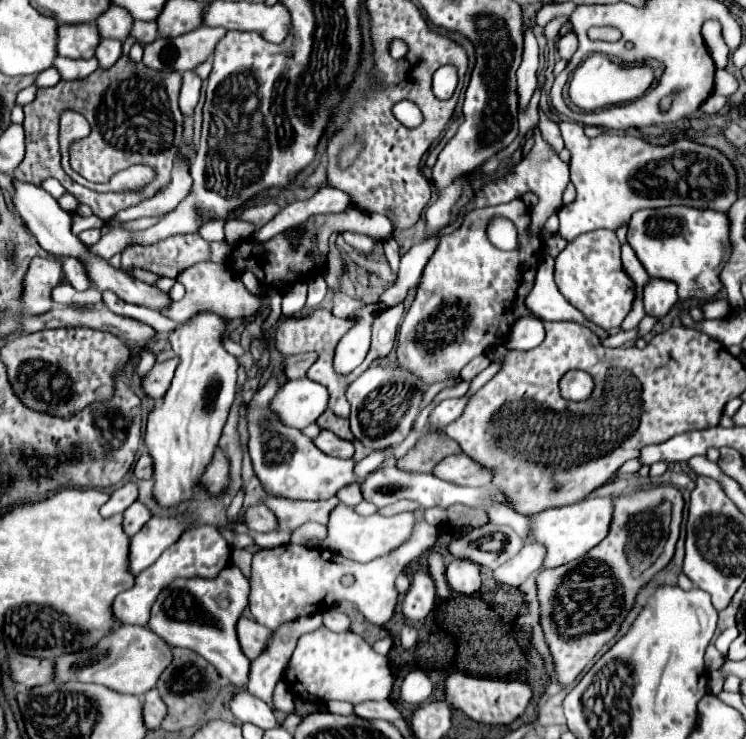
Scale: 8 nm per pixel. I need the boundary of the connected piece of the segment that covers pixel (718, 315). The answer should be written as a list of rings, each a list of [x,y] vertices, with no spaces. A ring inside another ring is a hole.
[[[712,299],[708,303],[702,305],[702,315],[704,319],[724,319],[730,313],[730,305],[728,301],[720,301],[720,299]]]

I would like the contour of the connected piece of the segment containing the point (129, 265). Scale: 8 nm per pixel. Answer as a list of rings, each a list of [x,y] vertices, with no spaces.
[[[176,235],[152,247],[128,247],[122,253],[122,269],[144,269],[158,277],[176,279],[194,263],[208,261],[208,241],[200,235]]]

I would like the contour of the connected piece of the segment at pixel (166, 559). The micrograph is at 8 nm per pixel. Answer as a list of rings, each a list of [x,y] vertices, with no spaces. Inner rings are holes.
[[[210,525],[186,531],[172,547],[168,547],[160,559],[150,565],[146,571],[136,575],[134,585],[128,591],[122,591],[112,603],[112,615],[126,625],[146,625],[150,617],[150,607],[156,601],[158,593],[176,577],[216,577],[224,567],[230,565],[230,545],[224,535]]]

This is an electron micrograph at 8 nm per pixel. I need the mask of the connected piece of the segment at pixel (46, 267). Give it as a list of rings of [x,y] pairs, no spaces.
[[[34,257],[30,263],[30,269],[24,279],[24,293],[22,303],[26,307],[26,313],[40,315],[50,311],[52,307],[52,289],[56,283],[60,283],[62,277],[61,257]]]

